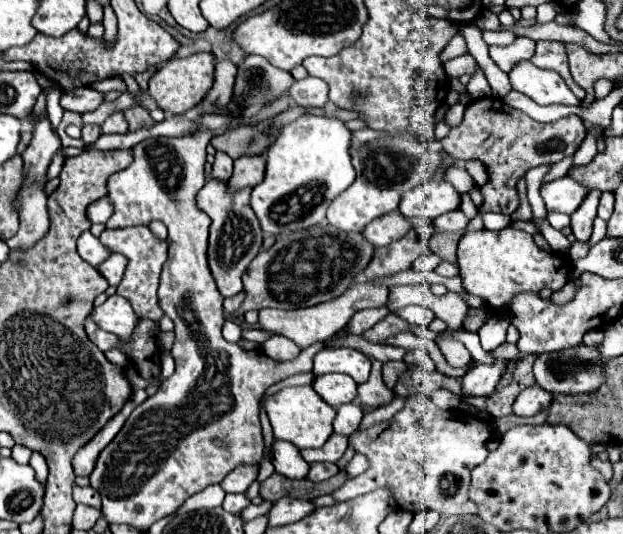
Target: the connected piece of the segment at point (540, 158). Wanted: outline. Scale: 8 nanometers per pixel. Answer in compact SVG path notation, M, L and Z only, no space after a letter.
M478 98L466 106L464 118L458 126L442 138L442 148L458 160L482 160L488 166L488 184L480 188L484 204L480 212L514 214L520 206L516 184L536 166L556 164L566 156L572 156L586 138L586 126L578 116L566 116L550 124L536 122L524 112L506 106L500 98Z

